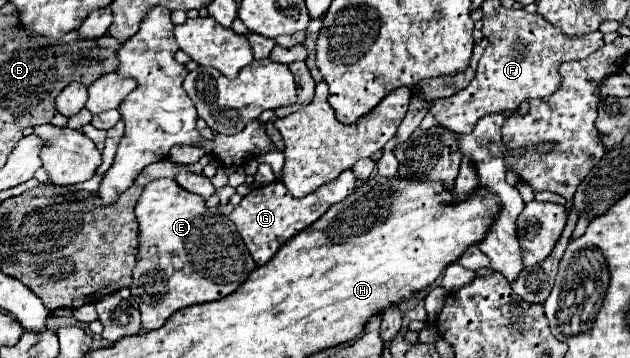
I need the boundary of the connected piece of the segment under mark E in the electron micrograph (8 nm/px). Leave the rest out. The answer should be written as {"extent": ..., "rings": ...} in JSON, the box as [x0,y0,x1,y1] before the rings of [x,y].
{"extent":[131,179,257,331],"rings":[[[173,179],[151,181],[137,201],[135,217],[139,223],[139,257],[133,269],[131,297],[139,303],[143,323],[141,331],[159,329],[175,311],[183,307],[227,297],[229,293],[239,289],[251,275],[251,271],[257,267],[253,257],[247,257],[249,251],[241,235],[237,233],[233,221],[225,217],[219,209],[209,209],[201,195],[179,189]]]}

